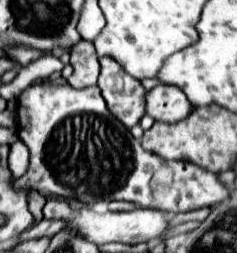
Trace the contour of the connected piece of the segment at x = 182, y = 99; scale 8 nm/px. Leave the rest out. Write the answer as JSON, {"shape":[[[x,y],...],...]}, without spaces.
{"shape":[[[159,84],[147,92],[145,114],[155,122],[177,122],[183,120],[191,110],[193,106],[177,86]]]}

